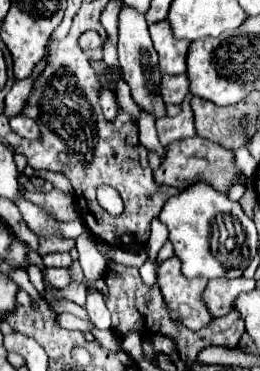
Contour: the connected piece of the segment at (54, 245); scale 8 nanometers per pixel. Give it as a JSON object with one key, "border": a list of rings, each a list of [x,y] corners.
{"border":[[[39,238],[39,256],[49,252],[69,252],[75,246],[75,240],[69,242],[67,238]]]}

